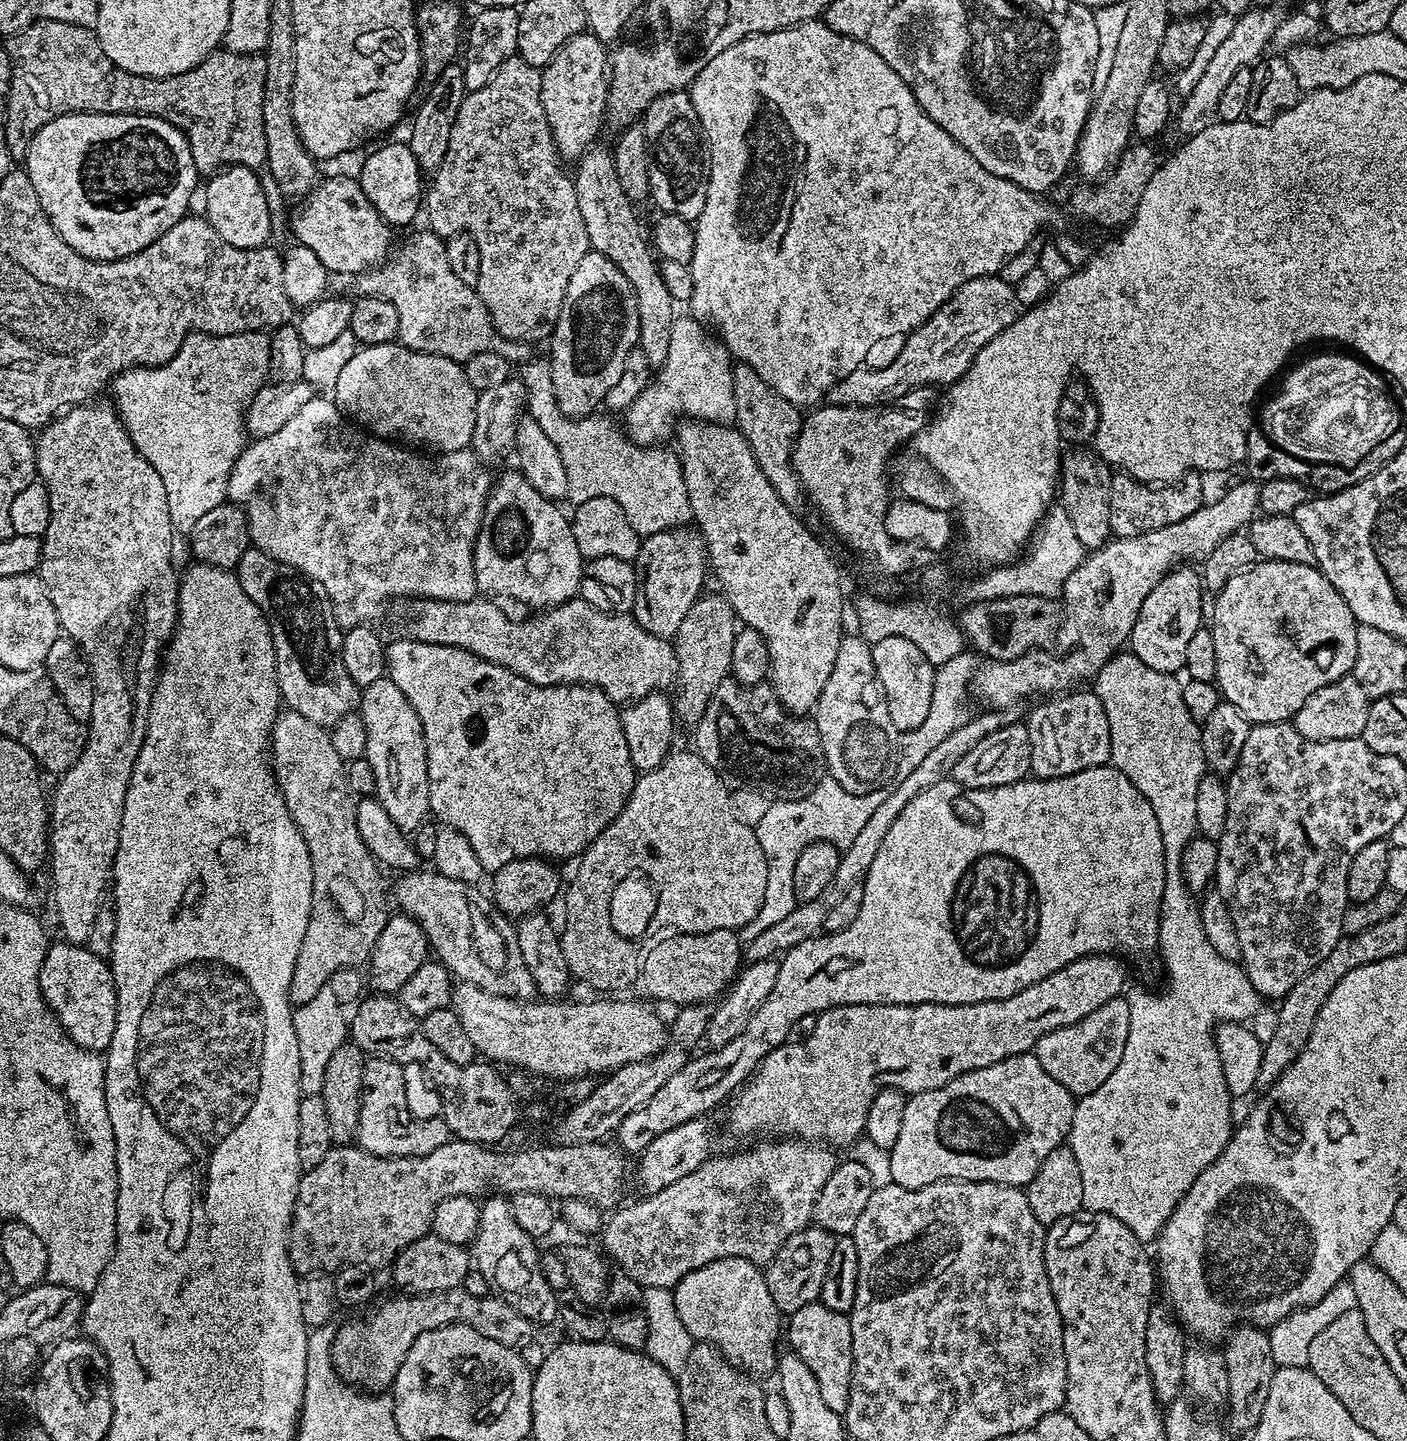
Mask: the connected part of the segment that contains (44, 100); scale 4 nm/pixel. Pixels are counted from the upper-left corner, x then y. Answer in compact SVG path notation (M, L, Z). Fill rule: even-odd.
M38 18L30 30L11 37L6 47L14 74L7 89L6 144L13 161L27 157L30 142L54 118L68 116L72 112L101 112L102 114L134 114L157 116L170 122L187 138L194 154L197 173L215 174L222 168L241 164L253 170L265 167L266 126L262 126L262 94L266 91L266 62L263 55L247 56L227 50L211 52L198 66L173 76L143 76L122 70L102 50L100 40L91 28L83 28L74 22Z

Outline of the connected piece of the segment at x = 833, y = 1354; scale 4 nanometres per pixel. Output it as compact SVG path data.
M822 1303L811 1304L810 1306L802 1306L802 1310L791 1313L786 1320L786 1344L791 1351L798 1354L798 1358L802 1358L802 1362L806 1362L806 1366L810 1366L810 1374L814 1374L814 1379L818 1381L818 1391L822 1394L822 1399L826 1402L826 1406L830 1406L830 1410L843 1414L846 1406L850 1402L850 1382L852 1381L852 1335L850 1334L850 1322L847 1315L843 1312L835 1312L830 1310Z

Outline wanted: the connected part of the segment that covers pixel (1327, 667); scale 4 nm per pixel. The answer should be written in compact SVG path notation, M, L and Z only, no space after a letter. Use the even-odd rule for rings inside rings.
M1261 559L1253 568L1247 568L1242 574L1234 574L1226 586L1222 586L1220 592L1215 593L1216 605L1211 605L1210 629L1214 640L1215 657L1217 659L1217 672L1214 684L1219 691L1219 695L1225 701L1231 703L1238 711L1253 724L1282 724L1291 721L1298 710L1302 709L1303 703L1316 690L1321 690L1324 686L1330 686L1330 682L1340 680L1343 676L1351 673L1354 666L1354 658L1358 654L1358 638L1356 637L1356 619L1346 606L1342 594L1334 590L1334 586L1320 573L1320 569L1313 565L1299 565L1297 562L1282 562Z

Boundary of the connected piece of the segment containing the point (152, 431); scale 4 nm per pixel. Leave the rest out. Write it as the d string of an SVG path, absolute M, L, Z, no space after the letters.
M267 331L243 332L229 336L211 336L205 332L191 332L182 342L178 354L174 354L174 358L170 358L170 362L159 364L156 368L132 368L112 381L110 392L116 395L114 407L120 413L120 420L124 423L124 429L130 434L130 438L138 451L154 466L154 470L158 470L158 476L162 478L162 486L166 486L166 502L170 502L170 522L177 533L191 533L194 522L200 521L210 510L214 510L214 506L225 503L230 474L246 447L245 412L256 392L268 380L269 366L270 335Z

